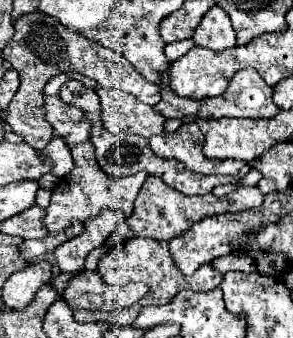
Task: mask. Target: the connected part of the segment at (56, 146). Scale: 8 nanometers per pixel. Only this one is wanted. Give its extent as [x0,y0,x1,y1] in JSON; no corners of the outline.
[40,137,74,177]

